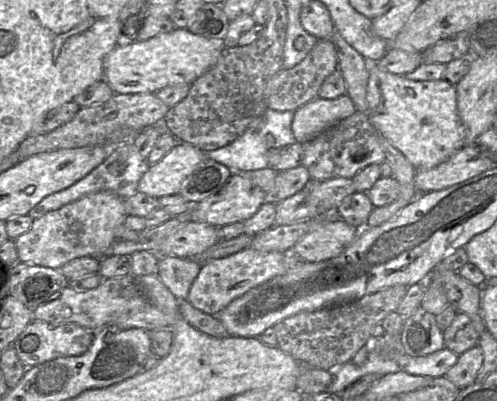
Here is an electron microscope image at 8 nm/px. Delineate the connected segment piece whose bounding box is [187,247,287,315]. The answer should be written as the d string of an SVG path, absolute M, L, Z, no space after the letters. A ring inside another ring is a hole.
M248 247L227 257L205 262L190 287L187 301L206 314L217 315L249 290L284 274L287 271L285 255L286 253L261 252Z

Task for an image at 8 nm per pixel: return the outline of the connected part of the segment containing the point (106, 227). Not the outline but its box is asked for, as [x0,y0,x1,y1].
[15,191,127,269]

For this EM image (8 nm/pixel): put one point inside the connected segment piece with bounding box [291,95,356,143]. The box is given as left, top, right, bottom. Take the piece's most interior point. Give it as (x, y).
(310, 120)

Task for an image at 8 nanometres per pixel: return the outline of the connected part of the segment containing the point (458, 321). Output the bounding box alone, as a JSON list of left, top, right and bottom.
[443,313,479,356]

